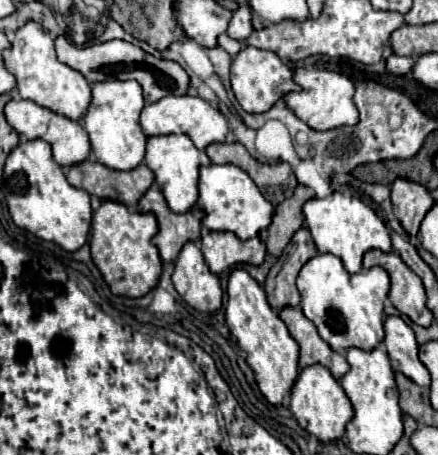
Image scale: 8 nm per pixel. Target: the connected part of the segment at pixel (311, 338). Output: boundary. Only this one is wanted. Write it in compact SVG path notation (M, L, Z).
M283 308L279 312L279 318L285 322L291 338L301 348L299 368L321 364L333 374L335 380L343 378L343 374L349 370L345 356L339 352L333 352L329 344L325 344L321 336L317 336L317 330L313 328L313 324L309 324L309 320L305 320L301 308Z

